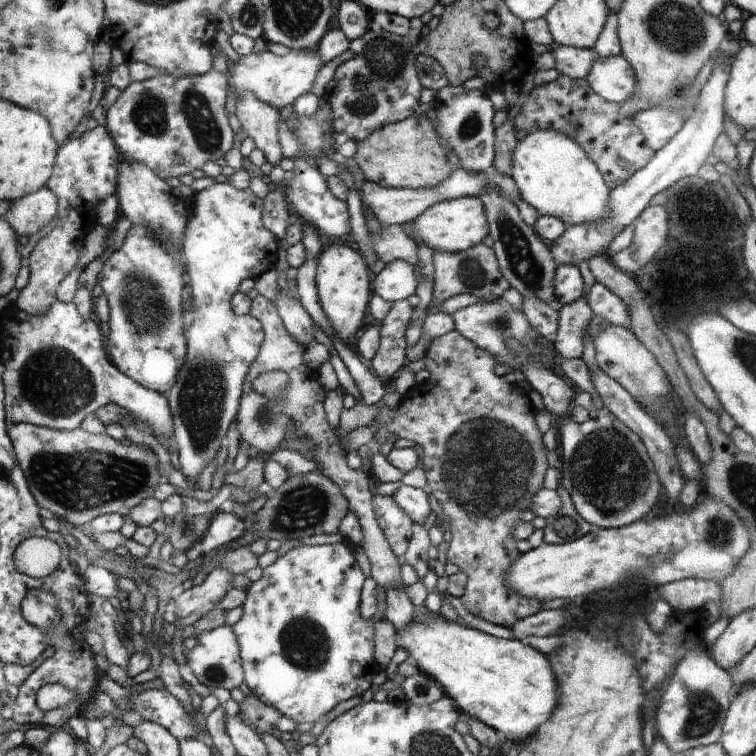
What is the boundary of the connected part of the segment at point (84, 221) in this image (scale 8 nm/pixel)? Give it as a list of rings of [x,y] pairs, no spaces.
[[[107,126],[86,131],[80,138],[61,146],[57,166],[48,185],[58,196],[59,214],[28,262],[31,280],[21,291],[16,306],[18,309],[37,317],[49,314],[53,309],[53,305],[59,300],[56,294],[58,288],[80,263],[87,237],[101,225],[99,207],[108,198],[120,194],[123,160]]]

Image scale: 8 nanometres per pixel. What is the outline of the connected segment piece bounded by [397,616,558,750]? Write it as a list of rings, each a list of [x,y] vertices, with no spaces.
[[[440,616],[416,619],[410,627],[398,633],[397,638],[400,638],[398,645],[410,652],[410,657],[418,664],[420,670],[458,702],[458,709],[462,710],[470,727],[470,736],[490,750],[500,748],[504,738],[514,744],[524,742],[548,721],[552,710],[556,710],[558,706],[558,682],[552,674],[550,659],[528,644],[516,639],[498,639],[444,620]]]

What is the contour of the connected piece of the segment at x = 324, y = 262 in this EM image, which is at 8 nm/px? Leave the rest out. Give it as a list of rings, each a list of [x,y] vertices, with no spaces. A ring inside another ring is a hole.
[[[335,244],[320,254],[317,263],[316,287],[320,307],[337,335],[348,342],[358,332],[366,306],[370,301],[370,276],[364,258],[346,244]]]

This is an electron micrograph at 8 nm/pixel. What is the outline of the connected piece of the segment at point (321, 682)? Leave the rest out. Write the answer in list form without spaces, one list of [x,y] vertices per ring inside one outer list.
[[[335,541],[332,544],[324,544],[323,546],[298,546],[284,556],[280,556],[271,566],[263,570],[262,578],[257,582],[253,582],[252,586],[246,591],[246,602],[242,605],[244,614],[242,618],[231,626],[234,635],[237,636],[237,644],[240,647],[241,668],[244,670],[244,681],[254,695],[261,702],[272,706],[291,718],[298,724],[316,723],[323,718],[338,702],[344,702],[348,698],[354,698],[362,692],[366,692],[370,688],[370,680],[372,680],[372,670],[379,666],[379,672],[382,666],[376,664],[375,660],[375,627],[372,619],[364,619],[360,615],[360,600],[362,591],[362,582],[364,582],[364,574],[358,568],[356,560],[352,558],[348,546],[341,541]]]

